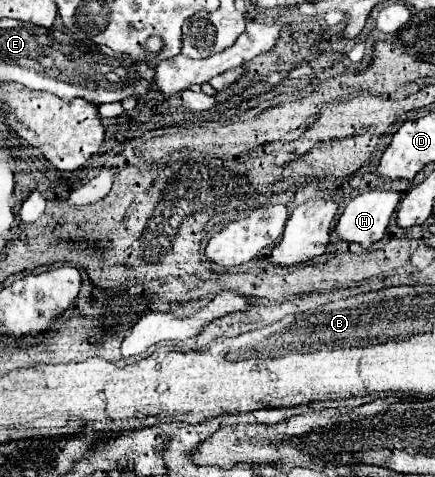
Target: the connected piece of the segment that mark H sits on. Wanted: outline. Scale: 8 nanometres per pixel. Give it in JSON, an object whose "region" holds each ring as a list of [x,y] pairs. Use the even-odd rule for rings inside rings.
{"region":[[[366,191],[352,199],[338,219],[336,235],[346,243],[360,243],[368,249],[386,233],[388,221],[400,201],[400,193]]]}

